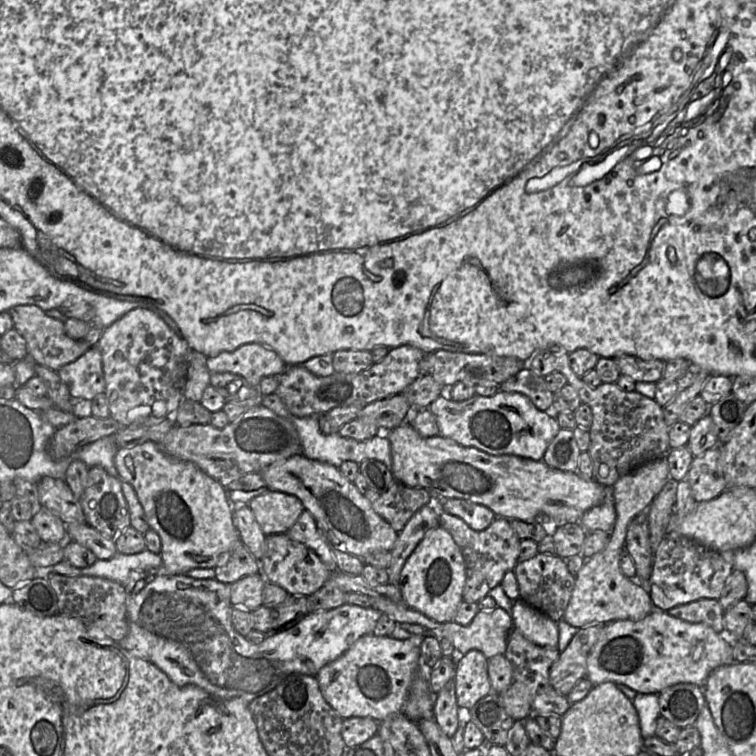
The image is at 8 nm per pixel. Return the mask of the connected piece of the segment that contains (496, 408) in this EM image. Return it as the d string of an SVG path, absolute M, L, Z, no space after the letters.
M447 390L446 395L439 396L428 408L436 417L439 436L450 438L464 447L475 447L490 455L515 455L541 461L549 443L560 430L556 418L539 410L527 396L518 392L499 390L490 397L475 394L470 399L457 402L449 397Z

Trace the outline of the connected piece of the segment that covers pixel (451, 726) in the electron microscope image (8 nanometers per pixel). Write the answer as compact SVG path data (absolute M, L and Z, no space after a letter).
M452 677L435 695L434 720L442 732L451 738L462 719L462 712L456 702L455 680Z

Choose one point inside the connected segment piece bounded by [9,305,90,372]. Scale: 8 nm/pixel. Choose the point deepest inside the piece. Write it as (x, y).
(48, 344)

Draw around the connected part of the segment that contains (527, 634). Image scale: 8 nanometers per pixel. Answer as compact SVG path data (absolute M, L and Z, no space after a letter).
M517 599L513 602L513 627L530 642L546 647L558 646L558 623L546 614Z

